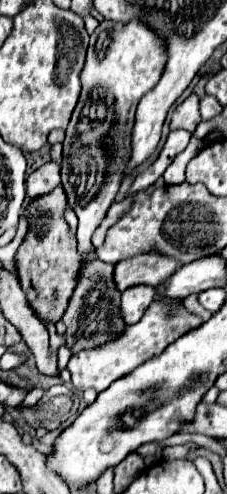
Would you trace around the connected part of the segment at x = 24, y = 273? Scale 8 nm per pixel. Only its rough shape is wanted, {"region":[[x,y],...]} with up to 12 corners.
{"region":[[61,186],[27,206],[17,276],[39,318],[59,322],[87,256]]}

